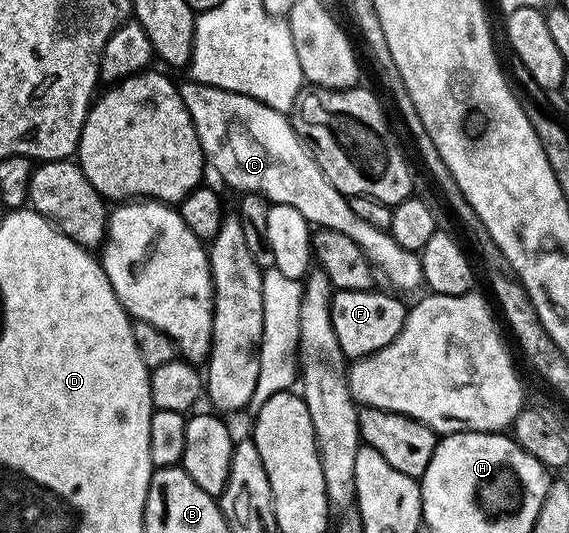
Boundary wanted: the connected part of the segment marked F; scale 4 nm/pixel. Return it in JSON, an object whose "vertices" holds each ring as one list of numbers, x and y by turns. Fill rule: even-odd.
{"vertices":[[376,288,363,291,339,289,334,292,333,301,329,305,331,307,331,327,335,327,335,339,346,358,370,357,375,351,391,344,405,326,407,305,401,302,404,300,389,291,377,292]]}

